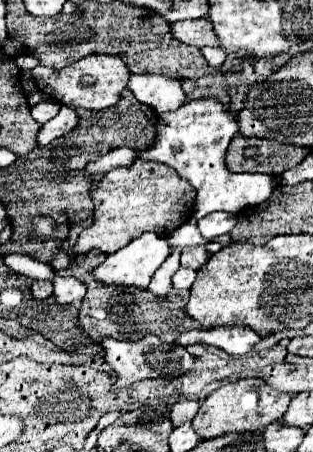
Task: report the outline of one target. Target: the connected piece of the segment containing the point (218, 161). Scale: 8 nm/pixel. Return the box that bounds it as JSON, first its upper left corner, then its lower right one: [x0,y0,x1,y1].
[142,97,276,219]

